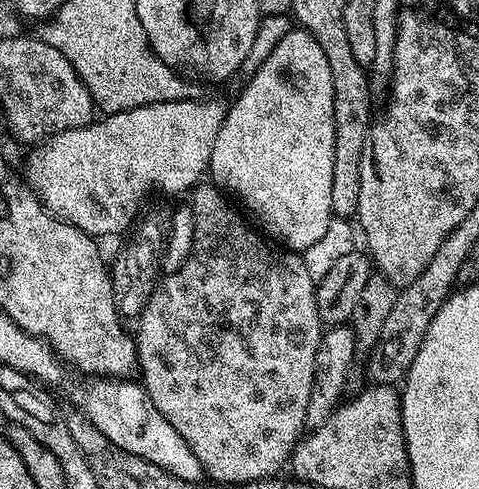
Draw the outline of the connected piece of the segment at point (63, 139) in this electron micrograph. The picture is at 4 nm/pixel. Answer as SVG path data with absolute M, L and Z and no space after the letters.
M197 100L151 103L122 113L111 113L102 116L102 121L97 119L78 129L57 133L30 148L33 150L25 161L23 180L41 198L47 213L94 239L113 237L124 229L132 230L133 220L152 189L161 193L188 194L206 176L211 147L215 147L215 138L219 136L219 127L223 127L227 109L217 101Z

